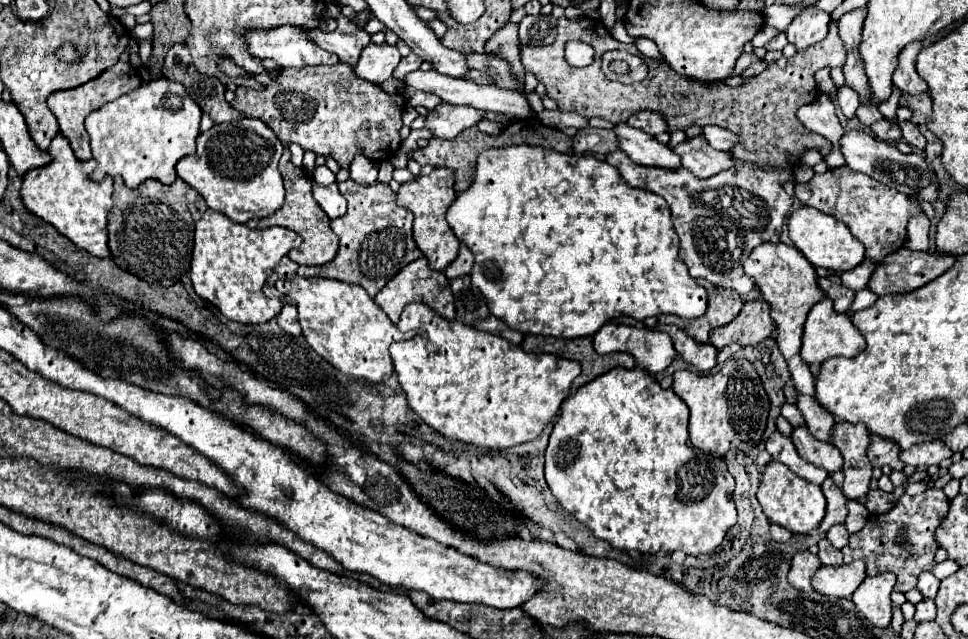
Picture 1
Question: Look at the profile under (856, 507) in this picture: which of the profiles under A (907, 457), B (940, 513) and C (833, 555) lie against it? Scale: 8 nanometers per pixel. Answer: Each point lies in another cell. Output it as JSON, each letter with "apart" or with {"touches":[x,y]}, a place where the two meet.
{"A":"apart","B":{"touches":[862,527]},"C":"apart"}

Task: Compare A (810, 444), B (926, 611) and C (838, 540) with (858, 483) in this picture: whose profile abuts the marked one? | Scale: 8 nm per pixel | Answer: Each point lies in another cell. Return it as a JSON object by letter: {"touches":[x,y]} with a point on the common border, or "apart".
{"A":{"touches":[841,454]},"B":"apart","C":"apart"}

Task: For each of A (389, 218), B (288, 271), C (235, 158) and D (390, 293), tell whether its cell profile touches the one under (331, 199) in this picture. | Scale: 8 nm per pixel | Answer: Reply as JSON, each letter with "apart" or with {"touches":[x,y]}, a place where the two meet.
{"A":{"touches":[346,203]},"B":"apart","C":"apart","D":"apart"}

